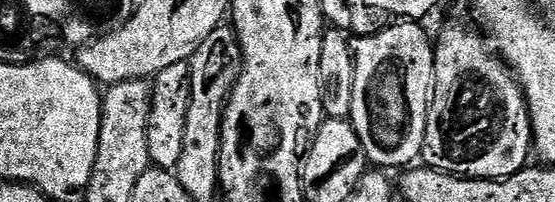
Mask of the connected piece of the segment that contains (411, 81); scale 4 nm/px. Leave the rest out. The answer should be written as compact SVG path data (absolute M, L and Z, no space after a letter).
M401 20L398 26L381 28L377 34L358 37L352 43L355 60L355 96L351 99L351 112L348 121L353 123L355 132L365 149L366 159L374 167L401 166L409 168L413 161L421 158L421 149L427 128L427 112L433 89L433 52L434 43L429 42L423 25L413 20Z

